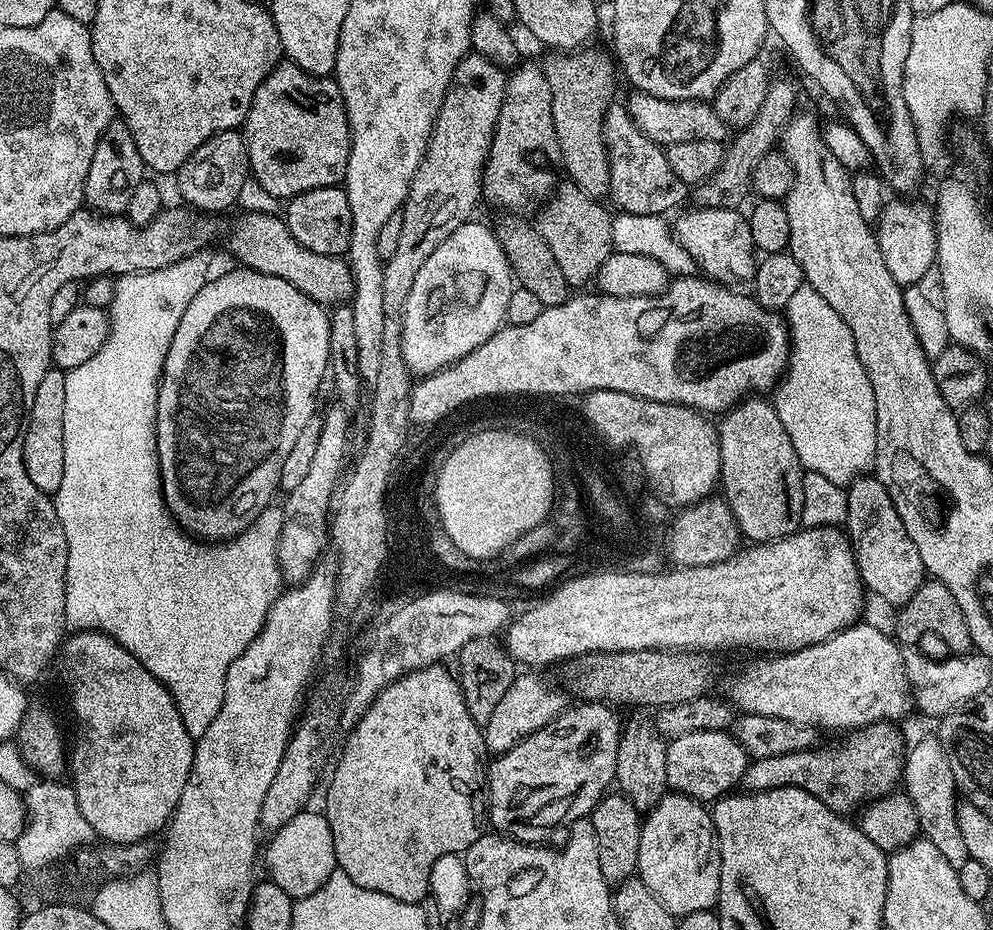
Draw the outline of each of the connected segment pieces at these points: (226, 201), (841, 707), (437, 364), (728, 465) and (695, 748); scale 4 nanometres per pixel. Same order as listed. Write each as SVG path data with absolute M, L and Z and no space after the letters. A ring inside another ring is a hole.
M239 131L215 132L202 146L182 162L182 166L174 173L176 188L184 195L184 200L201 213L224 212L244 192L244 183L249 183L248 147Z
M857 622L851 628L835 632L829 640L812 644L791 654L776 654L761 663L761 673L742 691L738 691L731 703L741 713L762 714L770 718L786 718L817 730L844 728L855 730L880 720L899 721L899 716L910 712L910 689L904 677L902 648L891 635L872 624Z
M469 222L458 230L454 230L454 234L450 234L450 238L446 238L446 242L442 242L442 246L438 246L438 250L434 250L434 254L430 254L430 258L426 258L426 262L422 262L422 270L418 270L417 276L414 277L414 286L410 286L410 298L406 298L406 306L404 307L402 358L408 367L408 371L413 374L431 374L438 371L439 368L445 368L448 364L455 364L466 354L470 354L470 350L478 350L478 346L482 346L482 342L490 339L498 329L505 327L506 306L510 303L510 294L514 287L512 267L508 265L508 259L502 250L500 241L496 238L495 231L491 227L487 228L484 224L476 223Z
M752 394L733 404L719 417L718 435L720 437L720 478L719 487L724 487L722 499L732 511L732 517L745 537L757 544L767 544L792 535L801 527L803 518L803 478L805 469L800 466L798 454L794 454L794 442L786 434L786 426L776 413L775 403L760 394Z
M727 731L723 732L695 732L682 734L667 741L666 778L668 788L673 793L691 796L701 802L715 802L721 796L731 793L735 784L739 785L744 779L744 771L748 768L750 757L748 751L735 740Z

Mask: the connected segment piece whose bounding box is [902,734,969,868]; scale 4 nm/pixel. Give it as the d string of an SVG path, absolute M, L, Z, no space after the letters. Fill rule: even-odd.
M939 735L924 736L916 745L907 749L902 773L902 788L914 802L914 810L918 810L918 822L923 839L934 842L935 848L942 853L942 858L950 862L950 866L960 868L962 862L969 860L962 834L958 834L958 789L954 782L954 774L950 770L950 762L946 758L946 750L942 750Z

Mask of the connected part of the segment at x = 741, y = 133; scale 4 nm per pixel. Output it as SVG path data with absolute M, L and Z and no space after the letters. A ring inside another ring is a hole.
M773 79L766 90L766 99L762 101L762 110L758 118L746 128L739 129L736 136L724 149L724 161L720 163L720 169L703 184L699 185L699 203L701 205L716 208L736 208L744 195L749 195L752 187L752 171L756 169L756 162L761 160L766 153L773 151L781 139L784 125L793 115L796 104L796 84L792 80Z

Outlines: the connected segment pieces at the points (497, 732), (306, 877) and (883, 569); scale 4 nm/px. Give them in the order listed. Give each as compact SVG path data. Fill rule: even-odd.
M536 670L521 671L510 686L510 690L502 694L502 702L494 706L490 722L482 725L484 746L489 753L509 752L518 742L522 742L539 728L545 728L555 716L559 716L569 707L570 701L564 697L563 690L555 688L546 677L540 675L544 674Z
M312 811L298 813L290 818L290 822L286 822L286 826L271 833L272 841L268 849L262 852L262 860L268 863L267 875L293 898L314 894L324 885L326 878L337 871L334 838L328 832L328 820L323 811Z
M865 474L857 476L846 488L848 501L846 502L846 516L842 523L846 529L848 543L852 546L852 552L856 555L856 564L860 568L860 580L865 589L872 592L880 600L885 600L888 604L899 606L905 604L922 586L926 579L924 563L918 554L918 546L910 542L910 534L906 534L906 526L902 526L902 518L898 518L898 510L882 482L875 474Z

